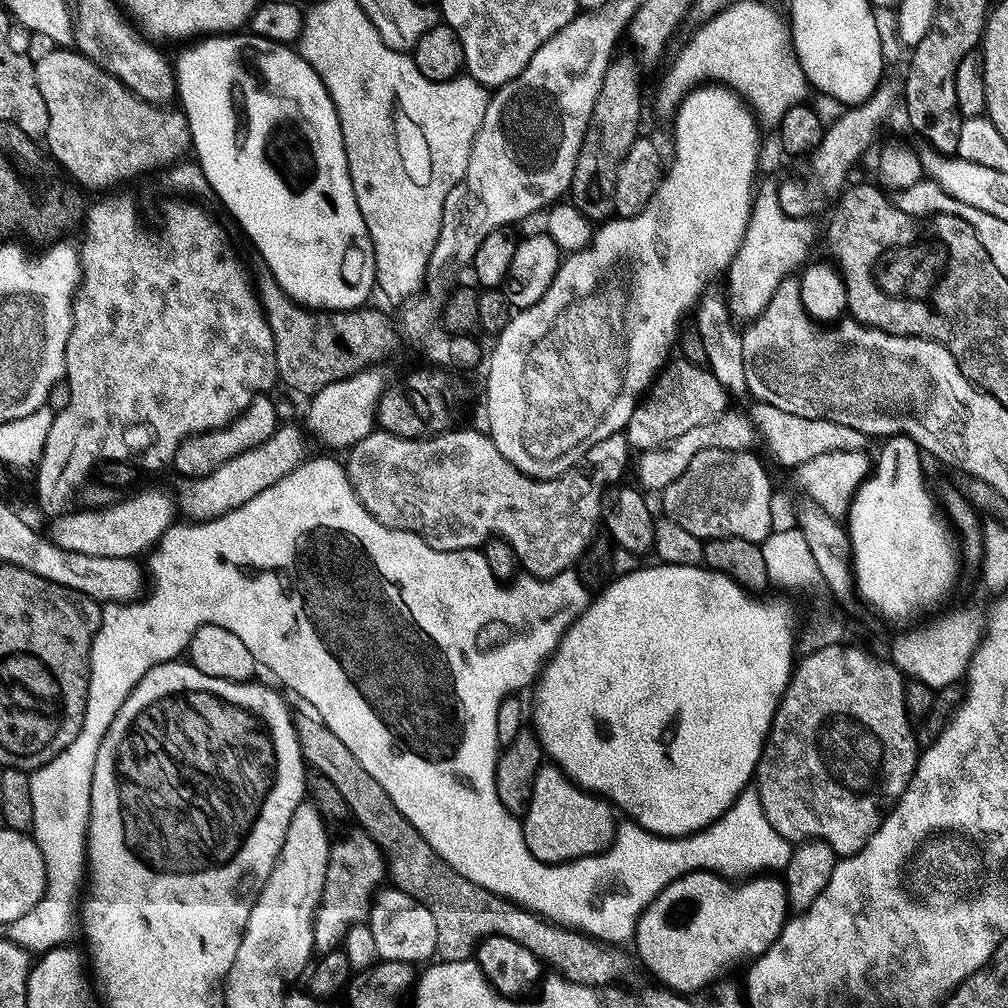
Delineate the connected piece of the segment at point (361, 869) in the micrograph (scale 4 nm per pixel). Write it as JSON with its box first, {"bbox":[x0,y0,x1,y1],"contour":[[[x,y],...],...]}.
{"bbox":[318,835,386,940],"contour":[[[359,835],[348,836],[341,844],[331,845],[324,890],[318,901],[319,915],[327,917],[329,921],[318,929],[319,939],[320,936],[324,940],[343,937],[346,926],[363,921],[373,903],[372,891],[379,886],[380,879],[386,876],[386,860],[380,848],[369,835]]]}

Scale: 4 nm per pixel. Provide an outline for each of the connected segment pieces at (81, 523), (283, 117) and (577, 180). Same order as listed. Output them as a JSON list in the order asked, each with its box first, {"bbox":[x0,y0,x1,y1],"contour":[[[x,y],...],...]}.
[{"bbox":[50,492,174,558],"contour":[[[140,492],[105,508],[92,508],[89,512],[76,512],[73,516],[68,514],[57,519],[50,540],[62,550],[98,558],[136,558],[140,556],[139,552],[147,553],[160,543],[174,523],[172,512],[174,516],[174,500],[169,493],[167,496],[164,492]]]},{"bbox":[174,34,377,310],"contour":[[[208,34],[197,39],[191,46],[181,47],[184,49],[177,54],[176,60],[174,56],[176,90],[181,104],[179,107],[190,126],[195,163],[199,164],[211,195],[216,195],[224,203],[225,210],[240,223],[241,230],[248,235],[248,240],[256,247],[257,254],[264,259],[264,264],[268,267],[265,269],[280,283],[282,290],[291,300],[313,310],[351,310],[367,305],[368,295],[371,294],[372,288],[374,292],[377,287],[374,246],[366,230],[362,210],[358,210],[354,186],[348,173],[344,135],[334,102],[316,71],[300,57],[295,47],[275,44],[261,36],[240,35],[244,34]]]},{"bbox":[570,54,641,222],"contour":[[[616,54],[606,70],[594,102],[593,116],[589,120],[581,152],[574,168],[570,189],[571,203],[583,216],[593,222],[604,222],[613,215],[612,195],[616,189],[618,170],[630,150],[630,146],[641,135],[640,132],[640,71],[641,65],[635,55]]]}]

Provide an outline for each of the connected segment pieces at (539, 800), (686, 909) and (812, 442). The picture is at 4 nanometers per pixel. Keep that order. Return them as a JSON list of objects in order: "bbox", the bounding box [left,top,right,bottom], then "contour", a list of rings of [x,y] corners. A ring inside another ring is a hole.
[{"bbox":[522,763,618,864],"contour":[[[545,763],[536,773],[528,811],[522,816],[526,846],[534,858],[545,864],[561,864],[593,856],[603,852],[613,841],[618,825],[615,815],[617,813],[609,801],[585,792],[555,764]]]},{"bbox":[634,872,786,994],"contour":[[[689,872],[668,884],[656,899],[640,913],[634,931],[635,955],[657,976],[659,983],[667,989],[681,994],[693,994],[699,988],[712,984],[723,972],[739,966],[743,960],[755,961],[763,956],[776,941],[786,923],[786,893],[781,881],[752,878],[741,888],[733,886],[723,876],[713,872]]]},{"bbox":[752,403,870,470],"contour":[[[757,403],[752,412],[752,420],[764,439],[764,444],[776,455],[776,460],[784,468],[796,470],[800,464],[819,458],[831,452],[864,452],[870,444],[870,437],[858,430],[850,430],[850,426],[842,426],[838,422],[830,422],[822,418],[802,418],[798,414],[786,414],[786,410],[778,410],[778,406]]]}]

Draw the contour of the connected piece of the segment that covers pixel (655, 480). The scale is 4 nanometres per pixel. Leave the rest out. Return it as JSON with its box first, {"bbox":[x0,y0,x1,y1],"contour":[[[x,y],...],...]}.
{"bbox":[634,410,753,494],"contour":[[[728,410],[716,420],[697,426],[694,430],[688,430],[686,434],[662,445],[661,448],[651,448],[649,452],[640,452],[638,456],[640,461],[637,464],[635,461],[634,472],[636,468],[636,476],[640,479],[639,487],[645,493],[656,492],[656,494],[660,494],[663,493],[666,486],[670,486],[670,482],[674,482],[676,478],[682,478],[682,474],[686,474],[686,466],[690,466],[690,462],[694,462],[694,458],[698,454],[702,454],[702,450],[717,448],[718,450],[742,452],[751,449],[753,447],[751,444],[751,422],[742,413]]]}

